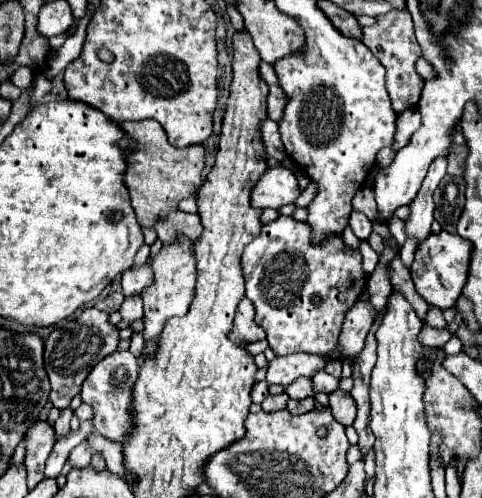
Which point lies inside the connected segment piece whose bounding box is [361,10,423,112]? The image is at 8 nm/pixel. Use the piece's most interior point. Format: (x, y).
(392, 40)

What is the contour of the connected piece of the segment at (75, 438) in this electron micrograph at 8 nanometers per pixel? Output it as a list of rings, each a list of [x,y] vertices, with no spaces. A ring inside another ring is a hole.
[[[83,422],[77,432],[69,432],[65,438],[57,440],[55,446],[53,446],[53,452],[51,452],[49,460],[47,460],[47,464],[45,464],[45,478],[57,478],[57,476],[61,474],[61,468],[63,468],[69,452],[71,452],[77,444],[81,444],[91,432],[93,432],[91,422]]]

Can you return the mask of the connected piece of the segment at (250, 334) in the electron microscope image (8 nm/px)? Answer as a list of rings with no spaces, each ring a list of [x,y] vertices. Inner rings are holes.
[[[243,298],[237,308],[235,326],[233,326],[233,332],[229,334],[229,338],[237,340],[237,342],[265,340],[265,330],[255,322],[255,308],[253,308],[253,302],[249,302],[247,298]]]

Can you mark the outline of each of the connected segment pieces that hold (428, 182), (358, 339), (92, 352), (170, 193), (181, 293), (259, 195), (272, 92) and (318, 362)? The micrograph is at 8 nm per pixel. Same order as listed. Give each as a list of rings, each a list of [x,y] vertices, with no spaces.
[[[437,158],[433,162],[433,166],[429,168],[417,196],[411,200],[409,204],[409,218],[405,220],[405,234],[407,238],[415,240],[417,244],[421,244],[421,240],[425,240],[431,234],[431,224],[433,224],[433,212],[435,212],[435,202],[433,202],[433,192],[439,186],[441,178],[447,172],[447,160],[445,158]]]
[[[359,300],[345,316],[343,322],[343,332],[339,338],[339,354],[333,352],[331,358],[345,358],[345,356],[355,356],[363,350],[365,346],[365,336],[369,332],[369,328],[375,322],[375,306],[371,304],[371,300]]]
[[[85,308],[77,318],[67,320],[59,328],[55,328],[45,340],[45,370],[51,380],[49,400],[55,408],[69,408],[71,400],[81,392],[81,384],[85,382],[93,366],[115,352],[119,344],[119,332],[113,324],[109,324],[107,318],[107,312],[101,312],[97,308]]]
[[[141,120],[141,122],[121,122],[121,128],[129,134],[129,140],[137,142],[137,152],[127,158],[127,174],[125,184],[129,186],[131,204],[135,208],[137,220],[143,228],[153,228],[157,220],[169,216],[169,212],[179,210],[179,202],[191,198],[203,184],[203,168],[205,168],[205,148],[203,146],[187,146],[177,148],[169,144],[165,130],[157,120]]]
[[[181,238],[177,244],[163,246],[161,252],[153,258],[151,268],[155,272],[155,282],[153,282],[153,286],[145,288],[145,292],[141,292],[141,298],[145,304],[145,318],[143,318],[143,322],[145,322],[143,338],[145,340],[153,340],[153,336],[159,336],[169,318],[185,316],[185,312],[189,310],[193,292],[195,292],[195,280],[197,280],[191,248],[193,248],[193,244],[185,238]]]
[[[285,166],[269,168],[263,178],[255,184],[251,204],[255,208],[281,208],[285,204],[295,202],[299,194],[299,180],[291,170],[287,170]]]
[[[269,86],[269,98],[267,98],[267,108],[269,108],[269,118],[279,122],[283,112],[285,112],[285,92],[281,92],[281,86]]]
[[[287,354],[277,356],[273,362],[269,362],[267,370],[267,382],[269,384],[281,384],[289,386],[299,376],[315,376],[319,370],[323,370],[323,364],[327,360],[313,354]]]

